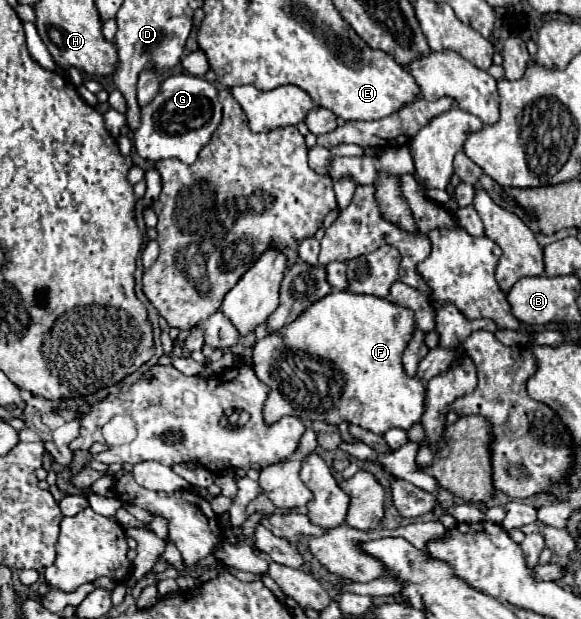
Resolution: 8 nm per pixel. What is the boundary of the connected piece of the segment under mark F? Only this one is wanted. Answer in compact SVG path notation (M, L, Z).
M332 291L320 301L312 303L302 315L280 331L268 333L258 339L252 353L252 367L256 377L270 389L264 403L264 423L274 425L282 417L300 417L304 423L322 421L328 425L338 425L342 421L360 425L378 435L400 425L410 429L422 419L424 413L424 385L404 373L402 351L410 343L414 333L414 313L406 307L394 305L388 299L374 295L358 295L352 291Z

